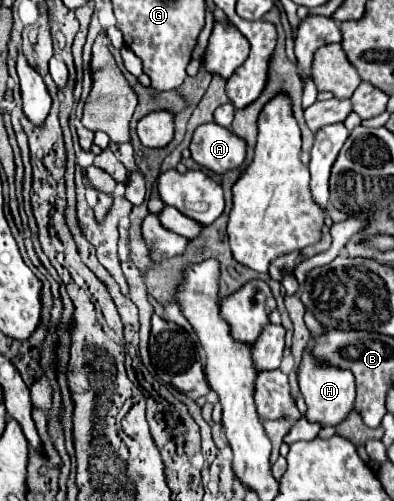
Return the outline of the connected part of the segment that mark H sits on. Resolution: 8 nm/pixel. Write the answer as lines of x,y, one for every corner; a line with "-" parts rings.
307,347
303,351
303,359
301,359
297,377
299,377
299,389
301,389
303,399
307,403
305,417
309,421
317,421
321,425
337,425
353,409
353,401
355,401
355,379
353,379
353,373
347,371
347,369
341,369
337,365
331,365
327,361
319,361
313,355
311,347

